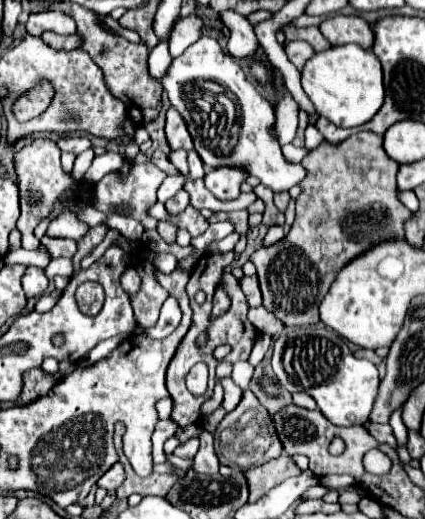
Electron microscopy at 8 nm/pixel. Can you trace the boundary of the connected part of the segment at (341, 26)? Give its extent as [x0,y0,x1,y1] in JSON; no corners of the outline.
[319,16,373,48]

